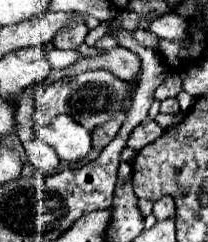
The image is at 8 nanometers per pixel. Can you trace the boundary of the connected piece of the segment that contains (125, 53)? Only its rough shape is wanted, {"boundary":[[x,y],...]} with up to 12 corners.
{"boundary":[[115,46],[99,56],[81,58],[51,74],[37,88],[53,80],[77,76],[85,70],[107,70],[131,80],[141,60],[127,48]]}

